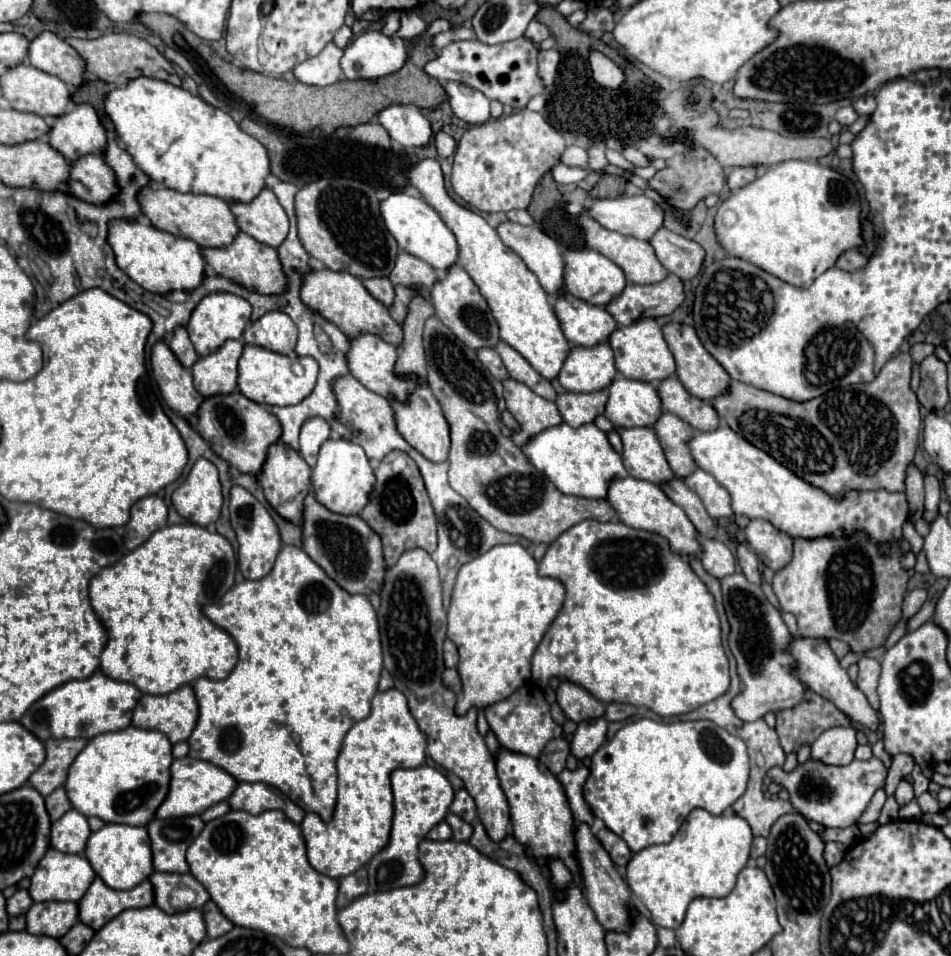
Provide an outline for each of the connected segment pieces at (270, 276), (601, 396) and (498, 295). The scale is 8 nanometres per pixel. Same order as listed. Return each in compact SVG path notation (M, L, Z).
M241 232L233 240L233 244L229 248L219 248L219 250L207 248L207 250L203 250L203 256L205 256L205 262L219 276L229 278L231 282L235 282L235 284L239 284L239 286L243 286L243 288L247 288L251 292L265 294L265 296L283 294L285 292L285 272L281 268L281 260L277 256L277 250L259 244L257 240L253 240L245 232Z
M607 390L593 392L593 394L567 392L567 394L559 394L555 404L557 404L565 424L579 428L583 424L591 424L599 414L605 412L607 398L609 398Z
M407 154L407 160L411 164L407 170L409 182L421 192L427 204L439 212L439 216L455 234L459 244L459 264L473 278L473 282L479 286L481 294L489 302L489 308L499 324L501 340L513 346L543 378L555 380L561 372L561 366L565 364L565 358L569 356L571 344L565 338L555 308L547 300L549 296L541 288L537 276L513 250L509 250L501 242L499 234L479 214L455 204L449 198L443 186L443 172L437 160L427 158L419 162L415 154Z

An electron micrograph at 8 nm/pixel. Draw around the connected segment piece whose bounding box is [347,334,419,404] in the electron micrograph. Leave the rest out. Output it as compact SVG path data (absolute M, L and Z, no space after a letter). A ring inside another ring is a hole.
M363 334L355 340L351 340L351 350L347 354L349 360L349 370L351 374L371 392L383 396L383 398L391 398L395 402L401 404L409 404L411 394L415 392L419 378L415 374L397 374L395 372L395 362L397 362L397 350L393 346L389 346L387 342L383 342L381 338L377 338L375 334Z

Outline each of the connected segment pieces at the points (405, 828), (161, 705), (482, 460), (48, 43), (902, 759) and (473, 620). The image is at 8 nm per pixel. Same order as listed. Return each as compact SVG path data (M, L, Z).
M417 766L417 768L397 768L391 772L391 788L393 788L393 806L395 806L395 816L393 816L393 828L391 828L391 838L389 844L377 852L369 864L369 890L379 892L379 890L393 890L393 888L403 888L417 884L423 878L423 868L417 860L417 844L425 838L425 834L441 822L449 806L453 802L453 788L449 780L435 768L431 766Z
M187 684L163 696L143 694L133 710L131 724L135 728L163 732L171 744L177 744L191 736L197 724L197 716L199 708L195 692Z
M437 316L425 322L423 344L429 388L437 396L451 426L449 484L479 516L497 530L523 536L535 544L551 544L565 530L587 518L597 522L615 518L615 510L607 500L561 494L527 460L523 450L501 434L497 426L497 398L503 396L503 384L479 362L477 352L469 350Z
M53 32L39 34L29 46L29 64L61 78L73 88L85 82L85 60Z
M897 754L897 756L893 756L893 764L891 764L891 768L887 772L887 780L885 780L885 792L887 792L887 796L895 794L897 784L905 776L911 774L913 766L915 766L915 762L913 762L913 758L909 758L909 754Z
M501 544L501 546L493 546L493 550L485 552L483 556L475 558L473 562L467 562L465 566L461 566L461 570L459 570L459 574L457 574L457 582L455 582L453 594L451 594L449 630L447 630L447 638L449 638L451 642L455 642L455 646L459 648L459 664L457 664L457 670L459 670L461 682L463 682L463 696L461 696L461 700L459 700L457 706L455 706L455 714L457 714L457 716L465 716L471 708L485 710L485 708L491 706L493 702L501 702L501 700L509 698L509 694L513 694L513 690L521 688L521 686L531 678L531 656L533 656L535 648L539 646L541 638L545 636L545 632L549 630L549 626L553 624L555 616L559 614L559 610L561 610L561 606L563 606L563 600L565 600L565 588L561 586L561 582L557 582L555 578L541 578L541 576L537 574L537 562L533 560L533 556L531 556L521 544Z

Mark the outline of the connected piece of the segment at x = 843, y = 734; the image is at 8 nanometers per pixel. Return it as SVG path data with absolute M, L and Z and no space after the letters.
M831 728L823 732L811 746L811 760L819 760L829 766L847 766L853 762L853 752L857 746L855 728Z

